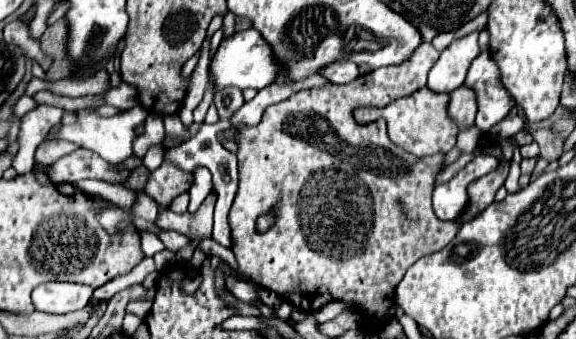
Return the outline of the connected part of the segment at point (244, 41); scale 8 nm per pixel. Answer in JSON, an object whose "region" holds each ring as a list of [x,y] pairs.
{"region":[[[252,27],[224,37],[210,61],[210,83],[214,85],[214,91],[222,91],[230,85],[240,87],[240,89],[246,89],[246,87],[262,89],[266,85],[274,83],[278,73],[282,73],[280,65],[276,65],[276,61],[272,61],[272,51],[264,45],[264,39]]]}

